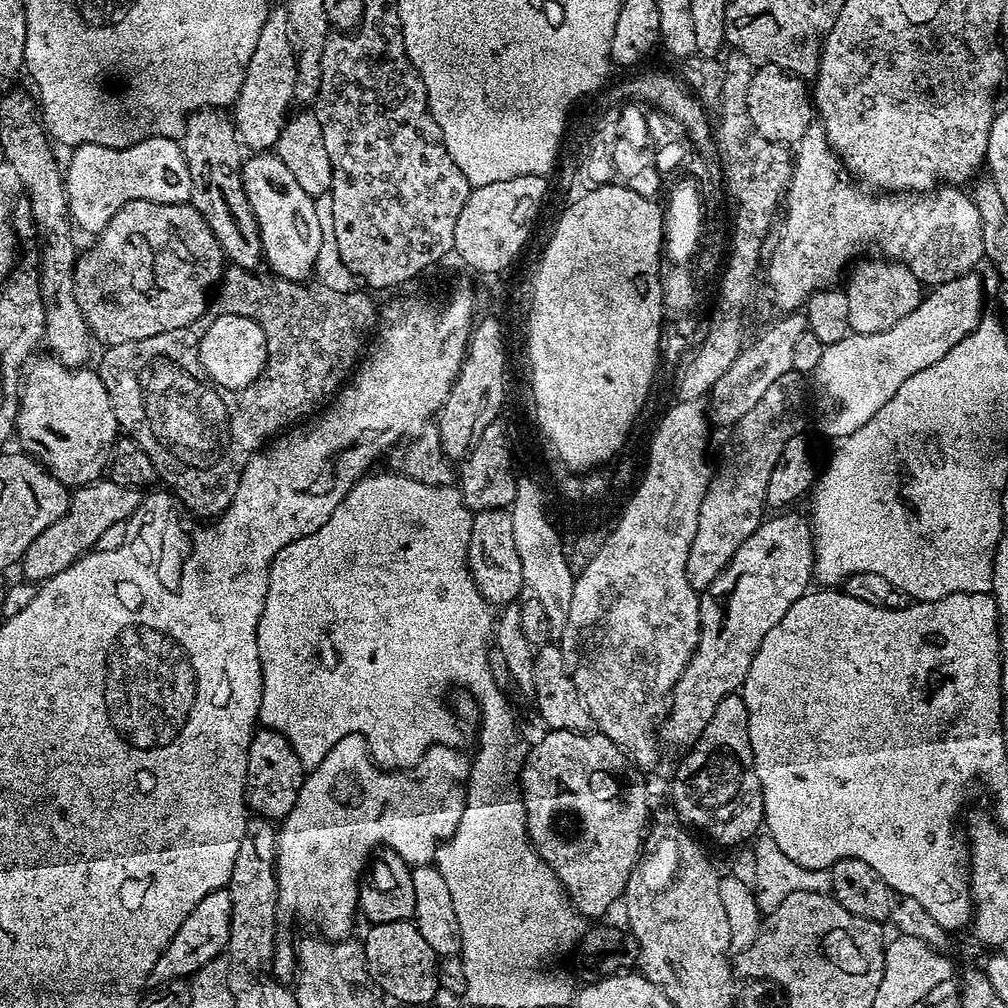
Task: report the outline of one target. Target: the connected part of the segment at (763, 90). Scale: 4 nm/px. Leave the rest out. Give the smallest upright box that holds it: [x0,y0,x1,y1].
[746,64,814,146]

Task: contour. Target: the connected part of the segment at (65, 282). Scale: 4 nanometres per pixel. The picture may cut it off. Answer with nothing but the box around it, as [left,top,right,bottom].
[38,244,92,367]

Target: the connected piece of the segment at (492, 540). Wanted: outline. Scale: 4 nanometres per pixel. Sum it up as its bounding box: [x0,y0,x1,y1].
[467,508,526,606]

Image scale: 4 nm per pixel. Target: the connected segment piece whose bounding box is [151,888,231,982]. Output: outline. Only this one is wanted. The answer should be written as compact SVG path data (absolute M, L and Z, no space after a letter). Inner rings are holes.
M219 888L206 894L206 898L202 898L202 902L194 906L194 910L190 910L190 918L186 918L186 922L178 926L178 934L174 934L168 949L160 955L158 962L154 962L151 979L165 982L192 977L198 969L206 966L206 962L217 959L227 949L230 926L231 902L227 888Z

